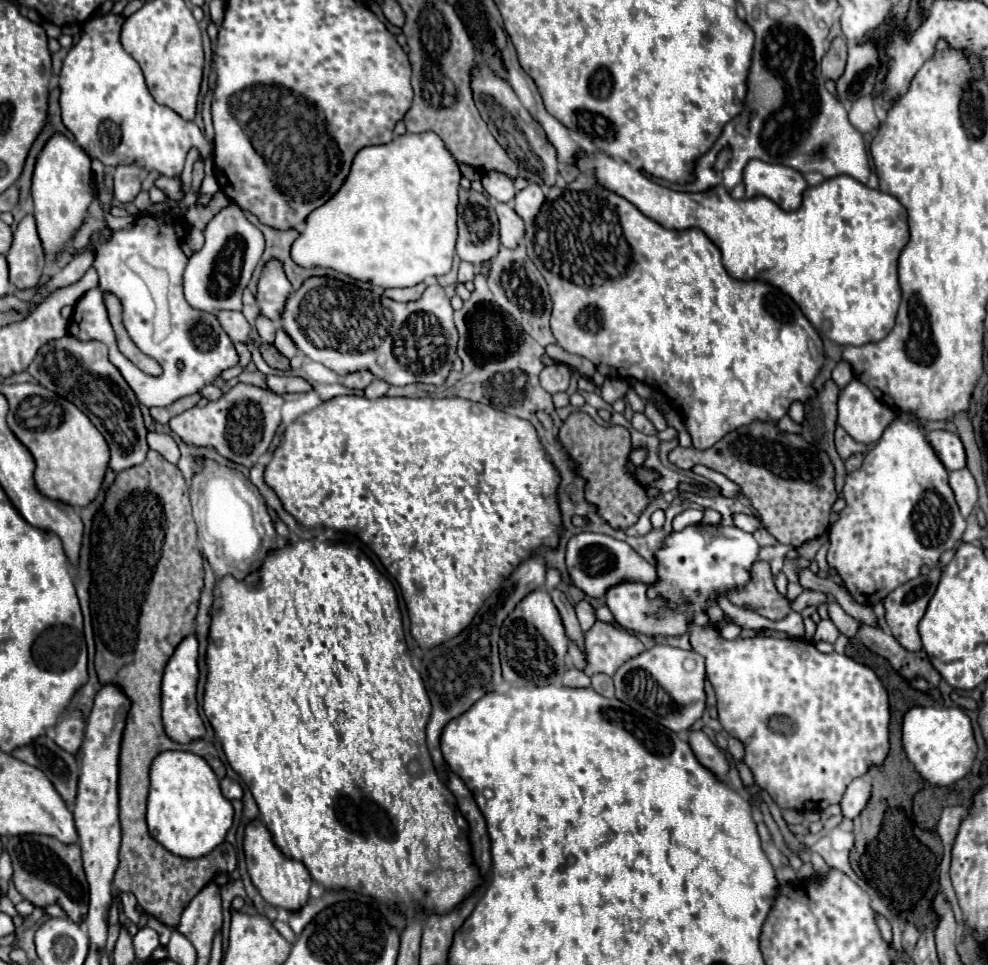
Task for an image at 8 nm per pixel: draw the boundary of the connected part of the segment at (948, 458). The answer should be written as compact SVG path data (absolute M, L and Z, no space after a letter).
M940 429L940 431L930 431L926 435L926 439L928 439L930 447L934 449L934 453L938 455L938 459L942 461L942 465L948 471L966 467L966 453L964 453L962 441L956 433Z

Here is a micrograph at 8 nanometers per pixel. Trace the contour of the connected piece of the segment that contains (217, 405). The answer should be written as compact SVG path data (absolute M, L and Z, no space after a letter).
M238 383L218 401L210 401L204 407L192 407L172 417L170 427L186 443L200 447L214 447L226 459L252 467L258 461L258 457L266 453L276 429L280 427L282 405L284 399L280 395L272 395L272 391L268 389Z

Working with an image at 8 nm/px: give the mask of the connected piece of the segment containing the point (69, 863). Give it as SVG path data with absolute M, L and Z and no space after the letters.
M18 835L18 837L10 837L6 851L12 857L12 867L14 867L12 881L18 889L18 893L26 901L30 901L36 907L56 903L64 909L64 913L72 921L82 923L86 919L88 881L86 881L86 875L82 869L78 843L66 845L48 835Z

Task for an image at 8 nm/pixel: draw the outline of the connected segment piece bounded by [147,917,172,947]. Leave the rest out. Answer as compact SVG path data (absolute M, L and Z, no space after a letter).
M151 917L149 920L148 920L148 923L147 925L149 926L153 926L153 928L161 933L161 938L160 938L160 945L166 947L169 940L170 940L170 937L171 937L171 929L168 928L166 925L160 923L160 921L158 921L157 919L155 919L154 917Z

